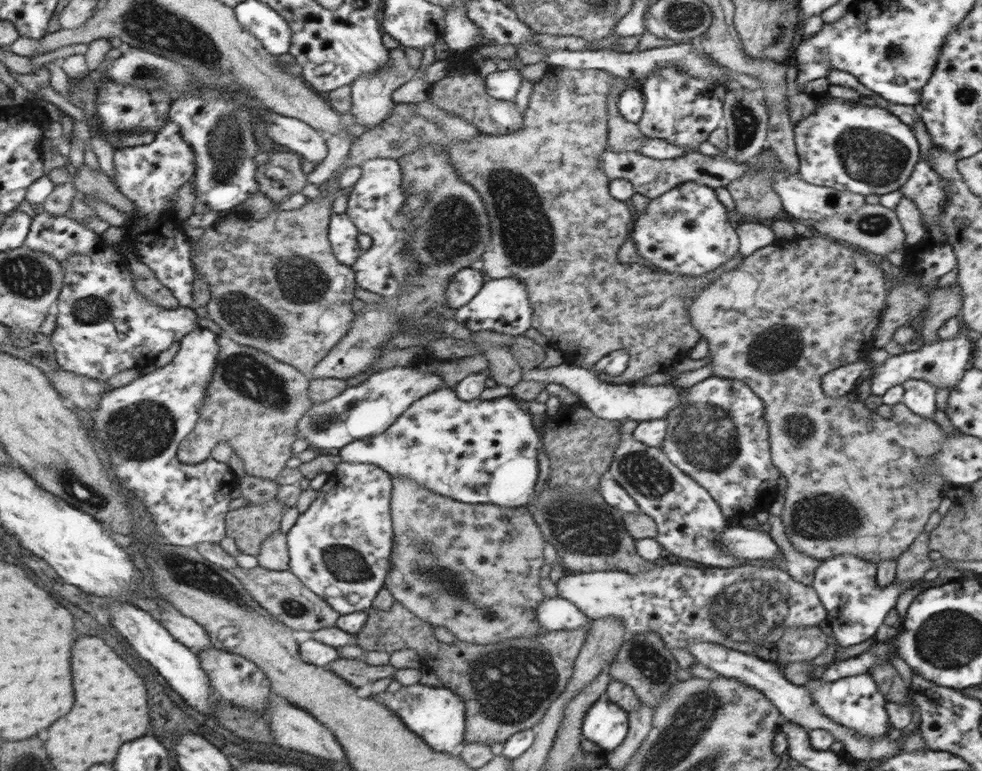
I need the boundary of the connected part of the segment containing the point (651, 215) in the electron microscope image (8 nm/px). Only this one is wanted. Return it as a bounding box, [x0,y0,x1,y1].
[632,182,739,276]

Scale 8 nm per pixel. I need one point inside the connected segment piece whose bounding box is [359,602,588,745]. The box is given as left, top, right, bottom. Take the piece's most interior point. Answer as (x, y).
(507, 686)

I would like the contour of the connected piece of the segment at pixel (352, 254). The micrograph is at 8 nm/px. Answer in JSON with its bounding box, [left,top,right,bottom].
[331,213,362,267]

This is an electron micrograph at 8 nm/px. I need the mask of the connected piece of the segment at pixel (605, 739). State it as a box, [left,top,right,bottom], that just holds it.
[583,695,630,754]

